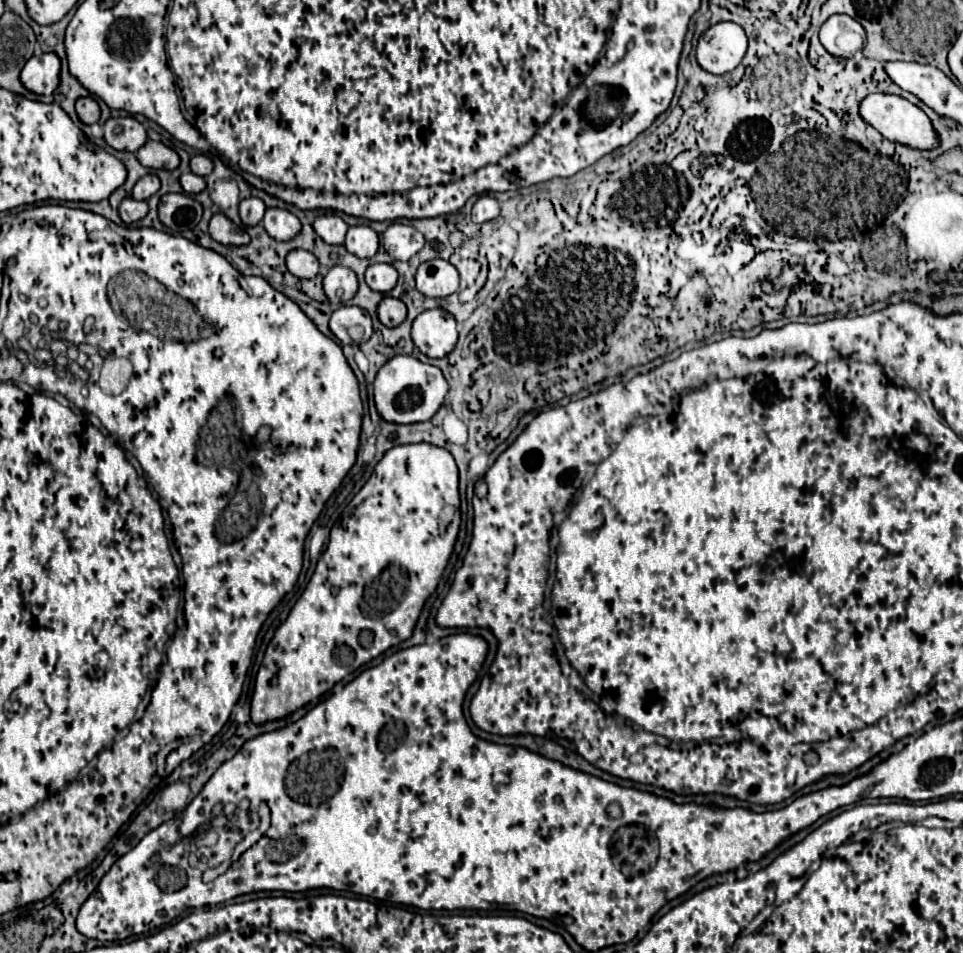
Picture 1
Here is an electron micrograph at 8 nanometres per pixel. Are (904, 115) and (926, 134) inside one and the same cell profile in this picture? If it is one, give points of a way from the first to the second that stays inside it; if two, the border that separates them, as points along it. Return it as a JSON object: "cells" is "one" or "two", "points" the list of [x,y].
{"cells":"one","points":[[913,129]]}

